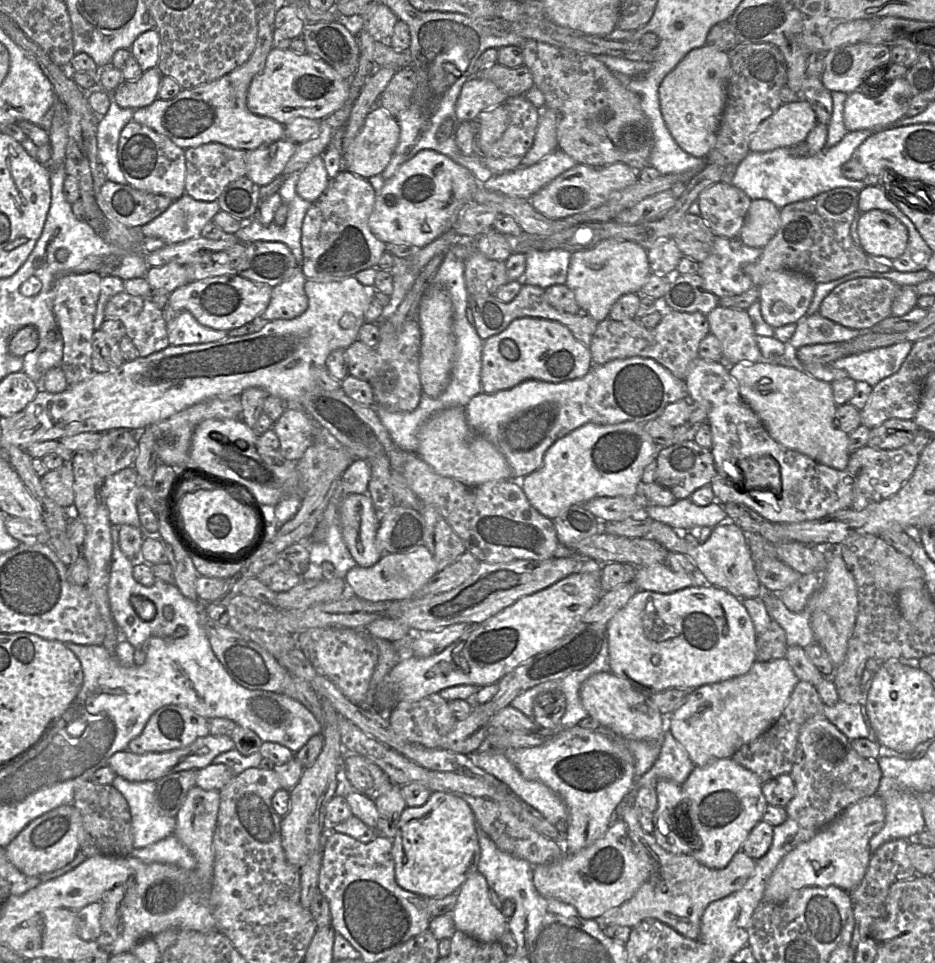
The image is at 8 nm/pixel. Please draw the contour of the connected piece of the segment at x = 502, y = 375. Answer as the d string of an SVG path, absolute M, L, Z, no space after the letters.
M518 318L507 329L483 343L481 383L484 393L510 389L526 380L560 383L583 377L593 366L589 347L578 341L565 325L540 318Z

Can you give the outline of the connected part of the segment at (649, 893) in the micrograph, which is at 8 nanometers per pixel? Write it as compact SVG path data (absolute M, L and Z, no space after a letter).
M632 800L630 802L621 803L621 805L621 817L615 814L615 819L621 818L627 826L628 837L631 841L636 846L641 846L647 851L653 860L653 873L649 879L641 885L633 897L624 902L621 906L605 913L603 916L595 920L598 921L603 928L613 925L633 928L644 920L659 920L676 930L682 936L689 939L699 940L701 917L707 906L711 902L723 899L740 890L754 872L756 860L748 856L744 851L738 851L725 868L711 869L698 862L690 854L680 855L670 853L658 845L652 834L644 831L638 819L636 810L632 805Z

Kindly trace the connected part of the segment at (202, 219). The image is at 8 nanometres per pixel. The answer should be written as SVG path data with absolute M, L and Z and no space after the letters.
M187 194L174 201L158 217L141 227L145 237L162 239L167 245L198 238L205 225L221 211L217 201L197 201Z

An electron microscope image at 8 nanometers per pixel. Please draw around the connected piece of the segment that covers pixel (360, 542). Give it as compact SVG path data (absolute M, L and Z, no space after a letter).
M369 494L344 496L338 507L341 533L358 566L371 567L382 557L376 546L380 525Z

